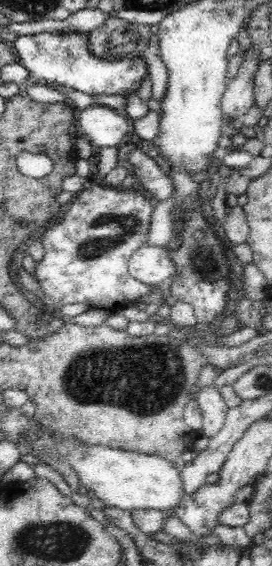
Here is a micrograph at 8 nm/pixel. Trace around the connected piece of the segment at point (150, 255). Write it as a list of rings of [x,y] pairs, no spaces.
[[[142,246],[130,257],[129,274],[146,286],[162,286],[167,277],[175,272],[175,264],[167,256],[165,248]]]

